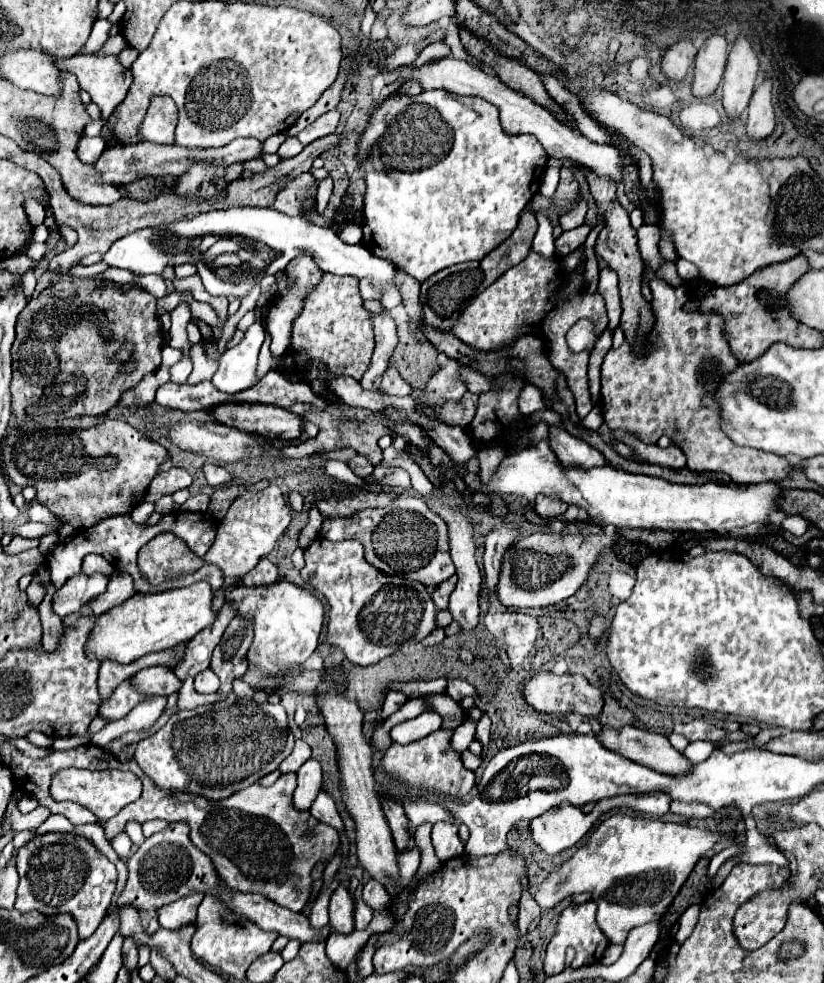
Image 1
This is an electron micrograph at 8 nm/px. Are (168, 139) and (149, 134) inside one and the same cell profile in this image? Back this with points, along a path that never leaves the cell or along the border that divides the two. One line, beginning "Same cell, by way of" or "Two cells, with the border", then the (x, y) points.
Same cell, by way of (159, 135)

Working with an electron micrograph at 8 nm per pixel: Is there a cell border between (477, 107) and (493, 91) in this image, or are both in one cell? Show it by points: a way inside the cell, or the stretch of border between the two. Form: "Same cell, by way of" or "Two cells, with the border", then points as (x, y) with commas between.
Two cells, with the border (426, 91), (444, 90), (454, 92), (456, 95), (478, 96), (482, 97), (482, 99), (487, 99), (498, 108), (500, 123), (509, 134), (528, 134)

